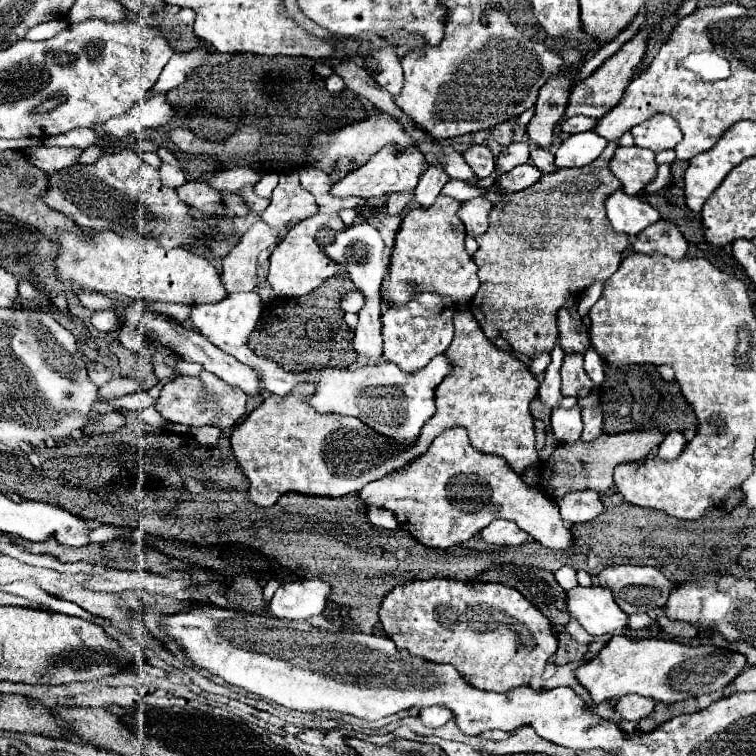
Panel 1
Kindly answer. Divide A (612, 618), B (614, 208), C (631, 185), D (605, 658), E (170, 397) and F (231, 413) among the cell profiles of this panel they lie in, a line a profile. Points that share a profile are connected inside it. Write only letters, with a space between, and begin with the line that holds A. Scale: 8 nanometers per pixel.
A
B
C
D
E F

